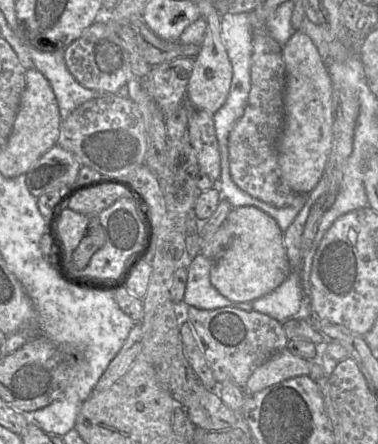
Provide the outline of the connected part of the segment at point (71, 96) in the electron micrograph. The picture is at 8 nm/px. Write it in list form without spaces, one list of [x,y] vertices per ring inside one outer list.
[[[25,44],[25,46],[33,61],[34,68],[41,72],[51,85],[61,120],[89,100],[102,95],[113,95],[99,93],[81,86],[66,66],[64,49],[43,52],[31,45]]]

